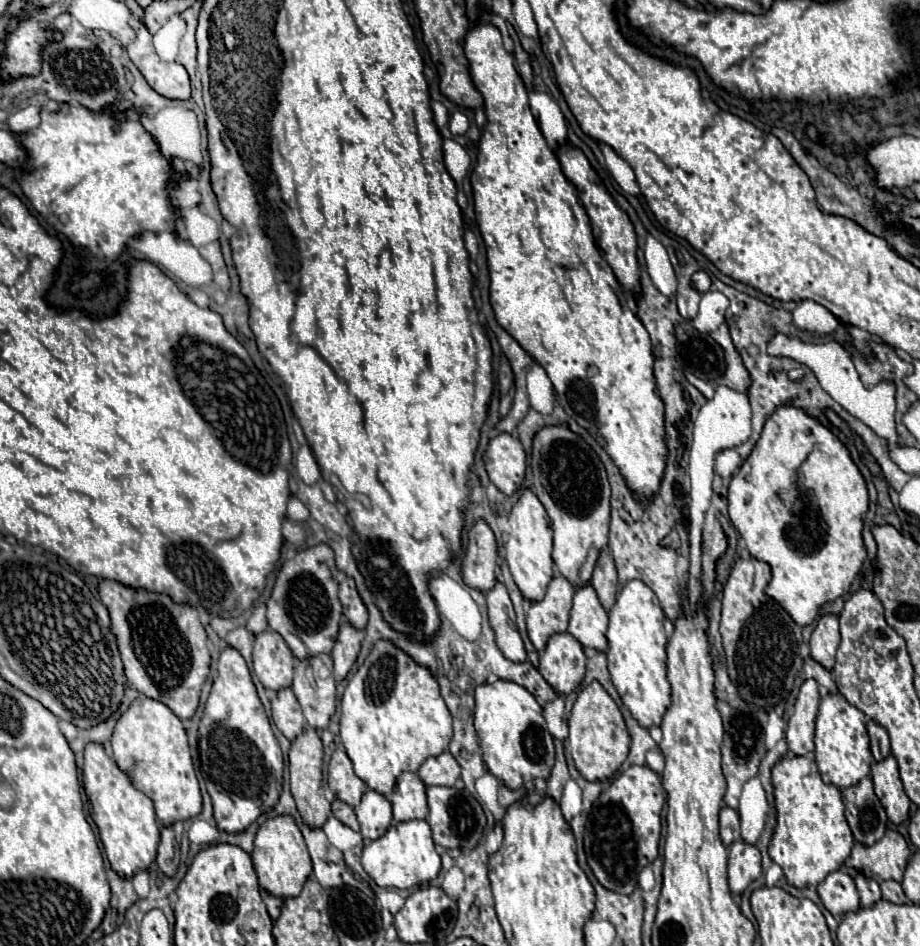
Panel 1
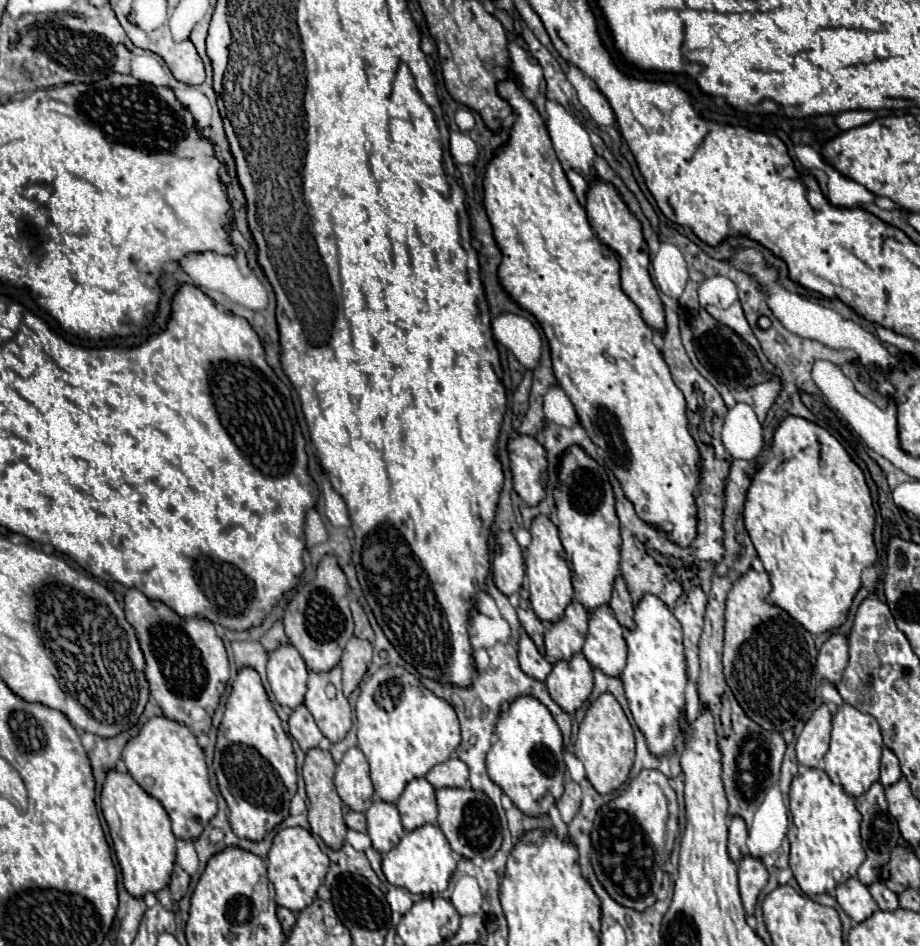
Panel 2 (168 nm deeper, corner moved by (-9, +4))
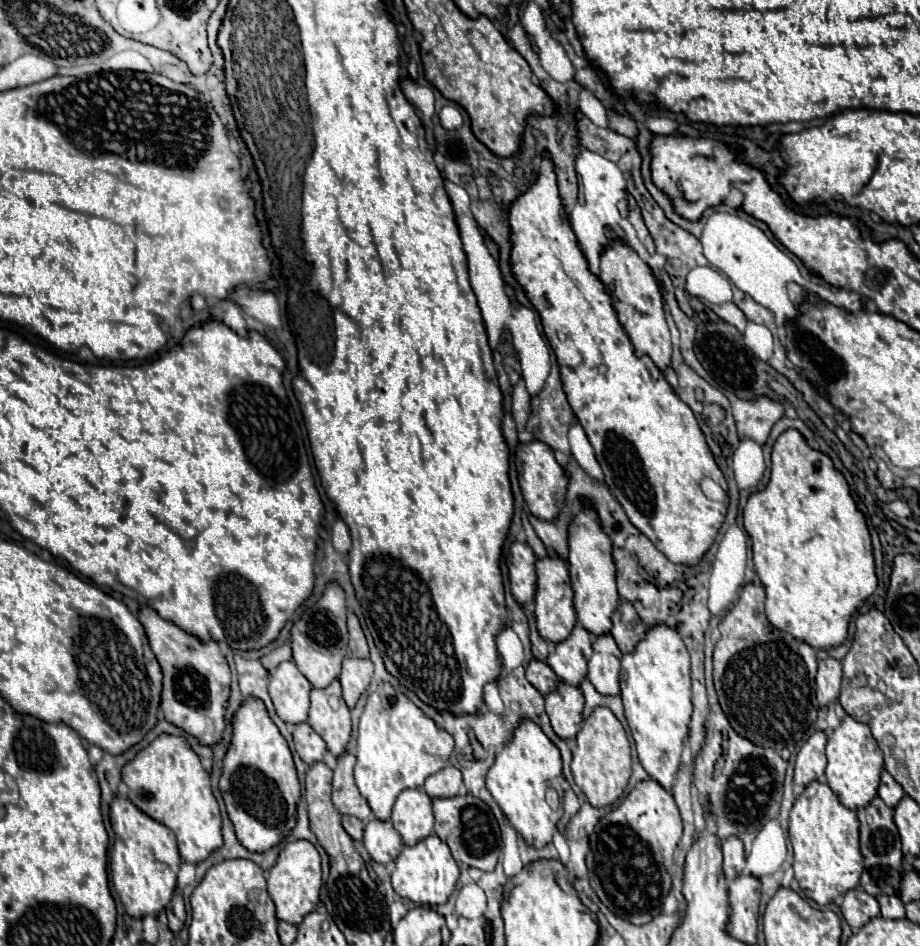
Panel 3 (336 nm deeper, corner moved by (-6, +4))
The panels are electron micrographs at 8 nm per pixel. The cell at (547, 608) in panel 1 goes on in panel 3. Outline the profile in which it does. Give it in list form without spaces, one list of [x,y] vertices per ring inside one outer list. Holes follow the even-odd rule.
[[[575,624],[571,634],[559,644],[555,644],[553,654],[549,654],[547,658],[547,664],[561,680],[577,686],[587,672],[589,658],[591,658],[591,634],[581,624]]]

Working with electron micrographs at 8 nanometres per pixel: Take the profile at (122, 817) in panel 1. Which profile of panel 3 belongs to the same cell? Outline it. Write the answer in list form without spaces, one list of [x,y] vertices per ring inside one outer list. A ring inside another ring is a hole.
[[[115,796],[109,806],[109,820],[115,832],[115,844],[111,850],[111,880],[127,914],[143,918],[145,914],[163,912],[177,886],[177,872],[181,864],[175,834],[169,828],[163,828],[157,820],[151,820],[145,812],[139,812],[131,800],[119,796]]]

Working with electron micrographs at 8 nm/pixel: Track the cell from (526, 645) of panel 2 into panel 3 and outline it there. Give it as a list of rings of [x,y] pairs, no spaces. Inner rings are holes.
[[[531,660],[527,670],[525,670],[525,676],[527,680],[541,692],[541,694],[547,694],[551,690],[555,690],[555,684],[557,684],[557,674],[545,664],[545,662],[539,662],[539,660]]]

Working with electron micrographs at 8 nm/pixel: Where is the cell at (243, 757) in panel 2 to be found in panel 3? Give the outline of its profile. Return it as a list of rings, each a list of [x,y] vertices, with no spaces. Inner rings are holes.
[[[245,698],[233,716],[233,738],[231,738],[231,744],[223,758],[223,774],[219,780],[219,790],[225,800],[229,820],[235,826],[237,840],[251,852],[265,852],[265,850],[277,846],[295,826],[297,802],[301,798],[297,770],[295,770],[295,764],[291,758],[291,750],[289,750],[285,738],[281,736],[279,728],[269,718],[263,700]]]

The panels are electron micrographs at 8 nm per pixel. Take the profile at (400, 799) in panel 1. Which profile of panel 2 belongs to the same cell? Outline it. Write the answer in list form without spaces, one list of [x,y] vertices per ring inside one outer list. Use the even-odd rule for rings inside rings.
[[[414,778],[402,792],[398,804],[396,804],[402,826],[410,832],[424,824],[434,824],[438,810],[436,810],[436,798],[434,788],[426,778]]]

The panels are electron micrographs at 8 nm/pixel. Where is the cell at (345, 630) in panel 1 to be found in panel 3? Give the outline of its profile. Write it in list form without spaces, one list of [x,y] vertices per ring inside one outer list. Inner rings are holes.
[[[349,656],[343,660],[339,682],[343,686],[343,698],[349,708],[353,708],[359,696],[367,690],[371,676],[373,676],[373,664],[369,658]]]

